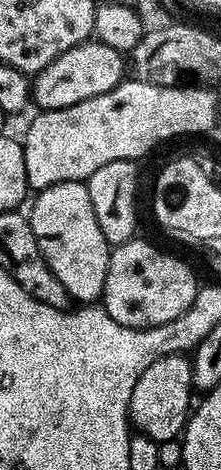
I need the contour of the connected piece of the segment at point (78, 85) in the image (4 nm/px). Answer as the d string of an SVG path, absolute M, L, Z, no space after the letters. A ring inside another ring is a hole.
M91 39L64 51L48 68L41 69L32 81L32 101L39 110L72 107L84 99L104 95L124 80L128 65L123 54L117 53L103 41Z

